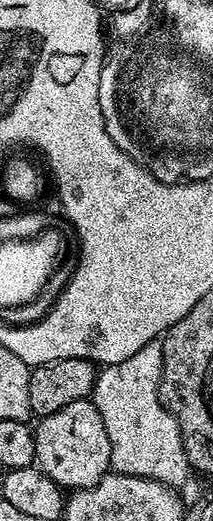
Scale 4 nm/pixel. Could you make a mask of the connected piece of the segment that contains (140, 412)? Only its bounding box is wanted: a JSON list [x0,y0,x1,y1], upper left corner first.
[91,340,191,489]

